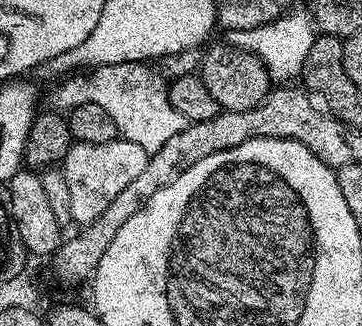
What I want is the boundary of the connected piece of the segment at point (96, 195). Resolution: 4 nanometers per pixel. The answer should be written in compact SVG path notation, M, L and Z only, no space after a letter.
M118 139L111 143L75 143L67 151L63 162L65 182L71 191L71 215L78 226L90 225L111 203L115 195L132 183L138 175L143 175L149 154L136 143Z

